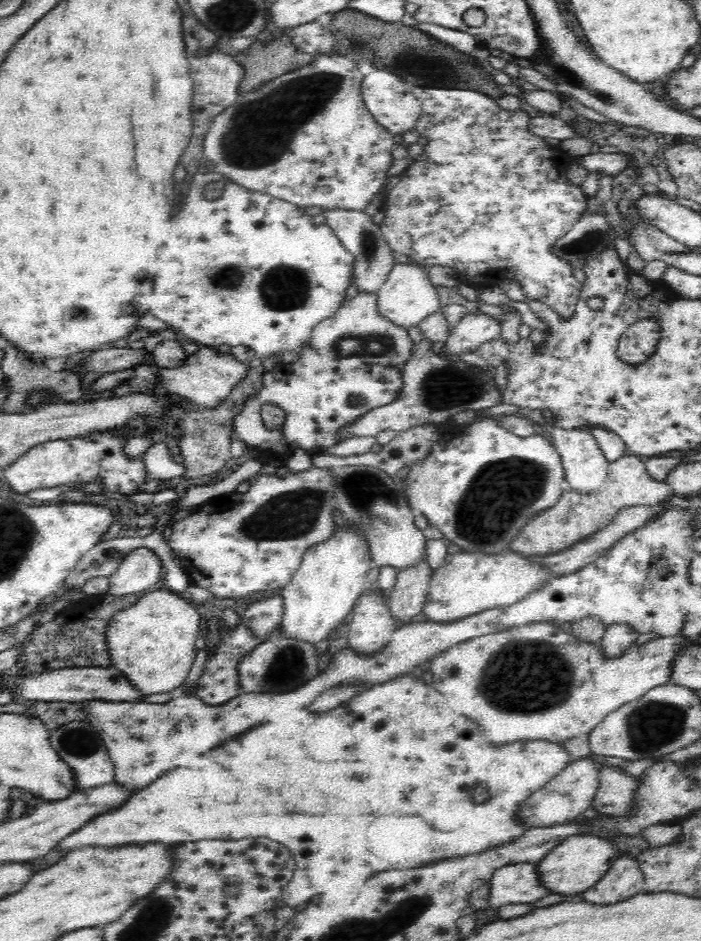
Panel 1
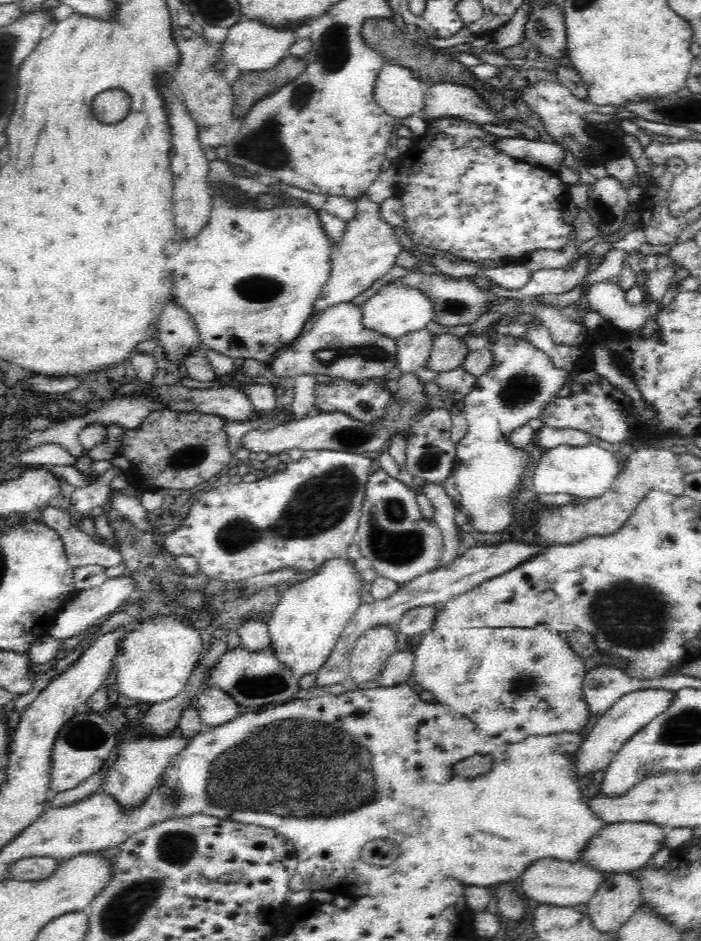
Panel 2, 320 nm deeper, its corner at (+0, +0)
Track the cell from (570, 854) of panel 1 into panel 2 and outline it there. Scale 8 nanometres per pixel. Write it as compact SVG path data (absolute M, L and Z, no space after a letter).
M626 822L606 824L586 846L580 861L599 872L626 873L651 865L650 860L664 845L664 827L650 822Z

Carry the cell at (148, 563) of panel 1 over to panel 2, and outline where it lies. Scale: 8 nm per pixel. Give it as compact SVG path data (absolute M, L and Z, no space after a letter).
M120 575L108 579L100 586L80 591L77 597L70 601L62 610L57 612L54 624L49 628L49 636L54 638L70 638L78 635L81 630L88 629L96 624L104 615L109 615L123 606L129 600L130 594L136 591L135 582L127 576Z

